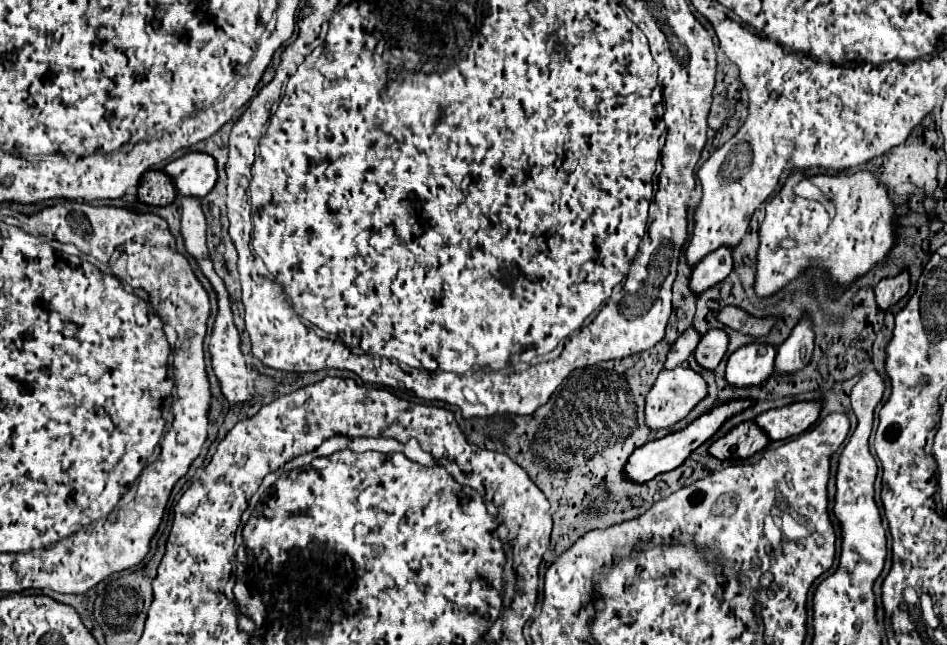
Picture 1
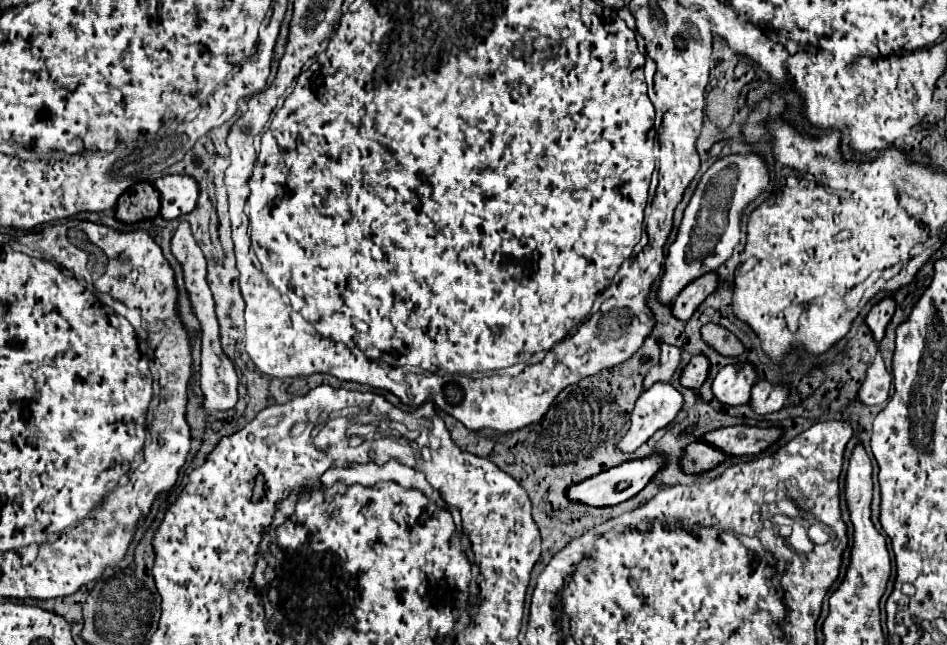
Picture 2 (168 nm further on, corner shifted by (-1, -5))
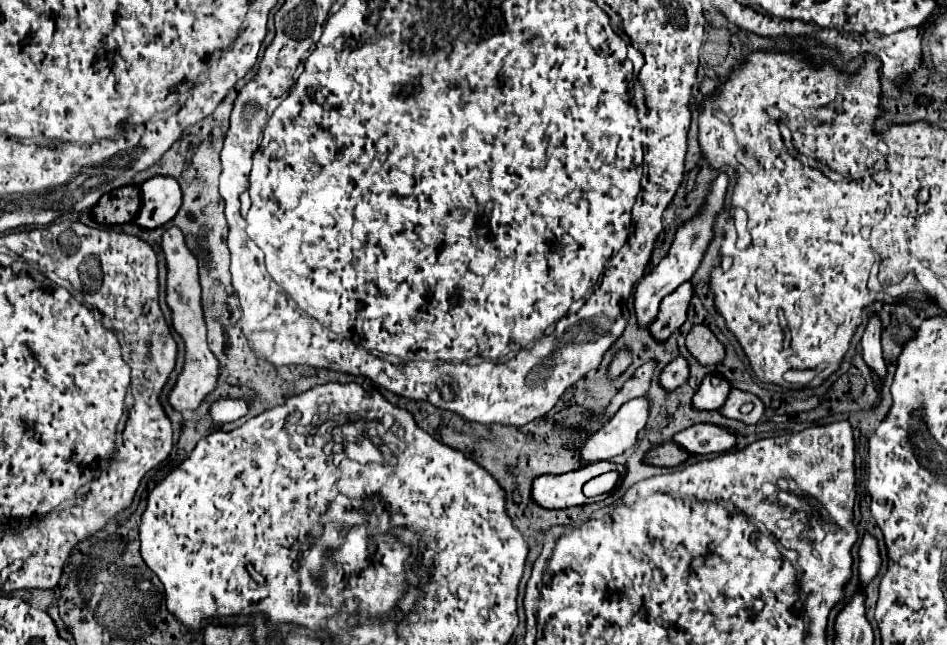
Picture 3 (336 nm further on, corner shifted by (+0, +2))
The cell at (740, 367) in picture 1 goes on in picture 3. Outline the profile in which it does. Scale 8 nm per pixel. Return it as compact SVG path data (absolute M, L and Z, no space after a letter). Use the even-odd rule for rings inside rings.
M707 373L699 391L693 397L693 405L697 409L707 409L707 411L719 409L727 401L729 393L731 393L731 383L725 377L717 373Z

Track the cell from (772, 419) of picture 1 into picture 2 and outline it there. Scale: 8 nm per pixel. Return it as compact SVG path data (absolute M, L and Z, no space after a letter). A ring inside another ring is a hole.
M730 426L706 432L700 440L716 446L726 456L754 456L766 450L782 436L780 428L756 428L756 426Z

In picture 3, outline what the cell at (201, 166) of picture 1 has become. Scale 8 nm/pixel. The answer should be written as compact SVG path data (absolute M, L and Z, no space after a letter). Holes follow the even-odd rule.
M155 175L141 185L143 195L143 211L139 211L139 223L145 229L161 227L171 221L183 203L181 185L167 175Z

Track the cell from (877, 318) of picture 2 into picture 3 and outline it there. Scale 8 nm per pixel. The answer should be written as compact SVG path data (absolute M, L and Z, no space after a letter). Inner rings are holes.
M879 315L869 317L869 323L861 339L861 349L863 349L863 359L869 365L869 369L879 371L879 375L885 377L887 369L881 355L881 317Z

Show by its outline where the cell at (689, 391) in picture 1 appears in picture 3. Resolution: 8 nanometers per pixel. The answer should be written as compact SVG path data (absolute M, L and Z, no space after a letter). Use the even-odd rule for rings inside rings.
M635 397L627 401L613 419L591 435L591 439L583 445L581 457L587 461L609 461L615 455L631 449L637 441L637 433L645 427L649 419L651 401L647 397Z

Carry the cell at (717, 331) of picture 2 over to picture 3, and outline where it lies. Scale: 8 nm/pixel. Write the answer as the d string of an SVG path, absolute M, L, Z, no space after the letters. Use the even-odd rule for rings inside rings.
M695 325L687 335L687 349L701 365L713 365L723 361L725 347L707 325Z

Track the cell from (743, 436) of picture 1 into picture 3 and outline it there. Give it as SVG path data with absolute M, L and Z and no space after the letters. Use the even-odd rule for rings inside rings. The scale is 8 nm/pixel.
M663 443L655 449L651 449L647 455L645 455L645 461L651 463L651 465L659 465L659 467L675 467L675 465L681 465L689 459L689 453L679 447L677 443Z

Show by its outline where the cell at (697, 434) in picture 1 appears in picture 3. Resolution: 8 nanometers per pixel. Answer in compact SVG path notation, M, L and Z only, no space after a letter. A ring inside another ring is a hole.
M597 461L597 463L589 463L583 469L569 471L563 475L541 475L539 479L535 479L535 487L531 495L541 507L547 507L547 509L565 509L565 507L603 501L603 497L585 497L583 485L589 479L617 467L623 467L623 465L615 465L611 461Z

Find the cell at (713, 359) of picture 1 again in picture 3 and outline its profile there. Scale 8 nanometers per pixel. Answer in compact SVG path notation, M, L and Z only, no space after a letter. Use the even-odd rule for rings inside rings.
M679 355L677 359L673 359L673 361L663 369L663 373L661 373L661 377L659 377L661 385L663 385L667 391L673 391L673 389L681 387L683 383L687 383L687 379L689 379L689 363L687 363L687 359L681 357L681 355Z

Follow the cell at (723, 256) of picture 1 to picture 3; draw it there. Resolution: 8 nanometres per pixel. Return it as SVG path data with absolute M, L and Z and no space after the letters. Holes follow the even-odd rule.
M687 281L661 301L659 315L651 323L651 333L655 339L667 339L687 321L687 307L691 303L691 297L693 297L693 283Z

